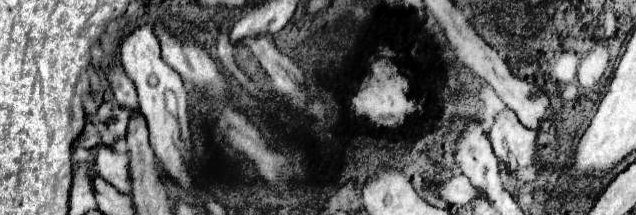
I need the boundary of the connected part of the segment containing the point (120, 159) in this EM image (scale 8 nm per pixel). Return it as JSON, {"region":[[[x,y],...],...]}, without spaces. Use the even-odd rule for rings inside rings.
{"region":[[[100,147],[94,155],[94,167],[96,167],[96,173],[100,173],[100,177],[106,179],[110,185],[114,185],[120,193],[132,191],[126,153],[118,153],[114,149]]]}

